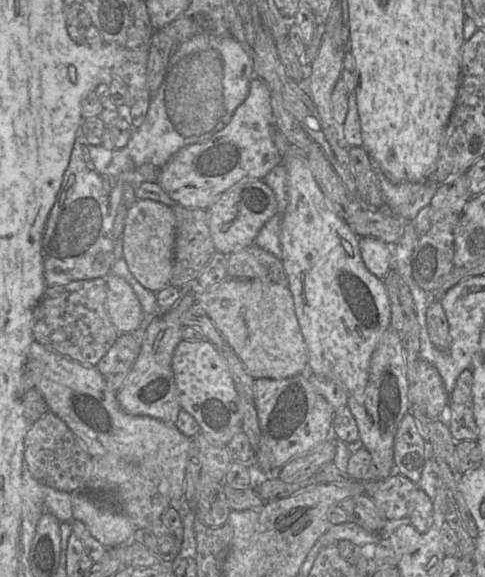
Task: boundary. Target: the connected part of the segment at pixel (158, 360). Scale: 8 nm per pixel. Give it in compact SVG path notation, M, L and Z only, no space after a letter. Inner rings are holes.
M189 292L168 312L146 318L147 329L137 359L126 380L116 391L117 401L127 414L150 416L166 424L175 425L181 406L171 361L176 346L183 340L180 317L194 302L194 292Z

